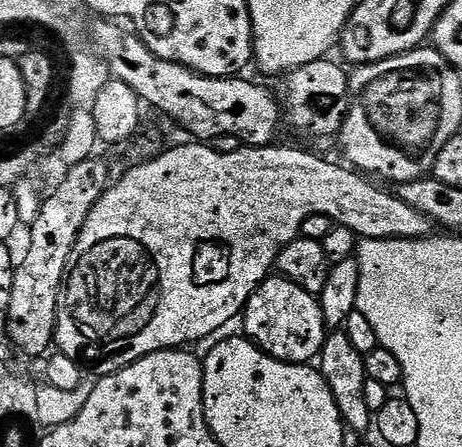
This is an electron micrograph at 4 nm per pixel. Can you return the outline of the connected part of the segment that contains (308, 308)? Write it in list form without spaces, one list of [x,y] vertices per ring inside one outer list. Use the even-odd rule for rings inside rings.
[[[266,277],[244,303],[244,306],[246,305],[244,337],[273,358],[284,358],[286,362],[312,363],[318,357],[327,337],[327,323],[321,311],[320,301],[314,295],[312,298],[305,290],[308,289],[302,283],[292,282],[289,278]]]

